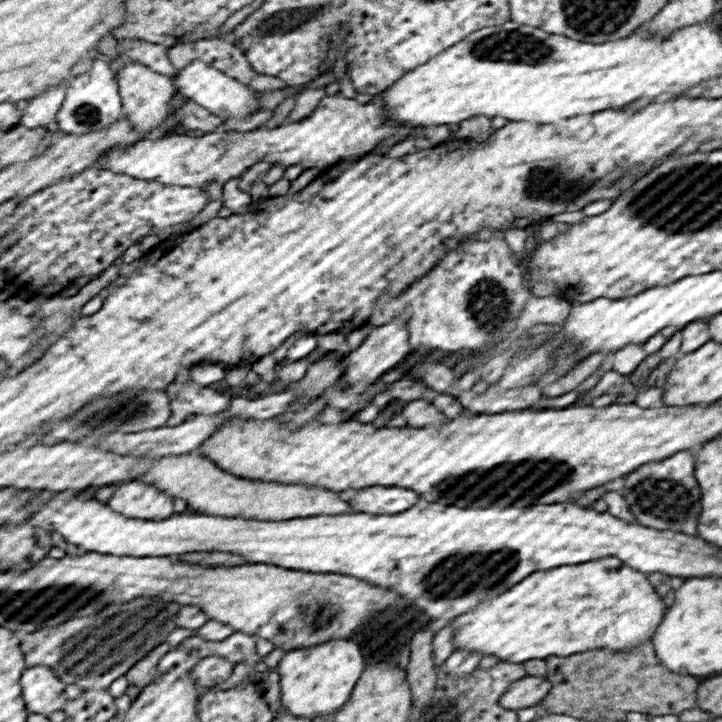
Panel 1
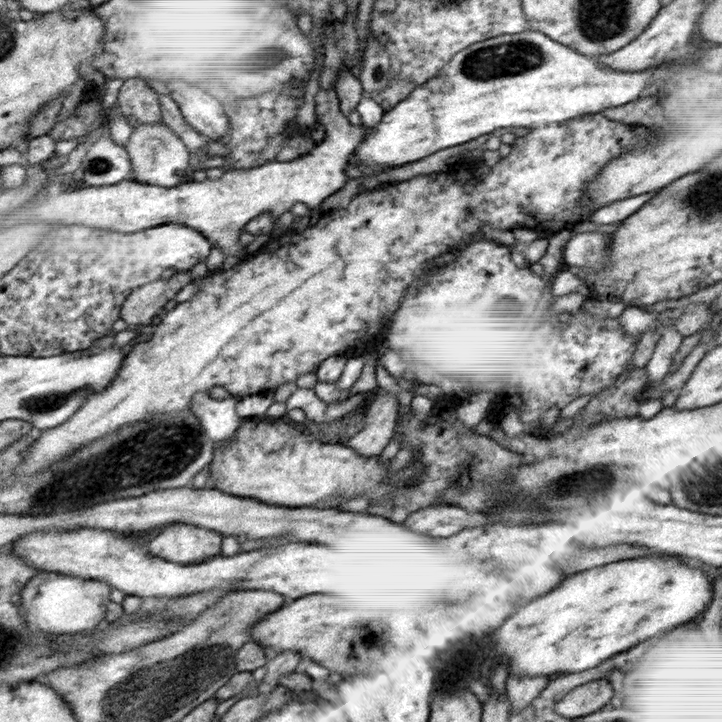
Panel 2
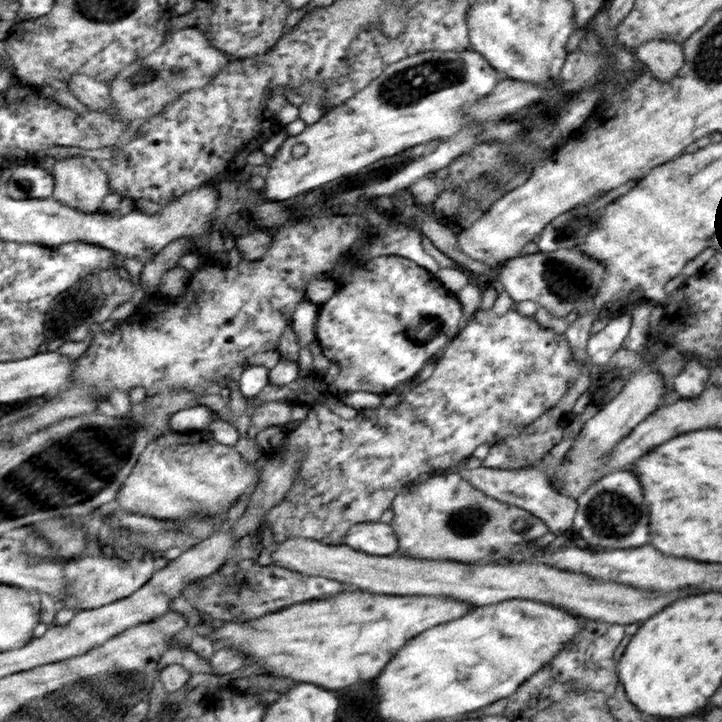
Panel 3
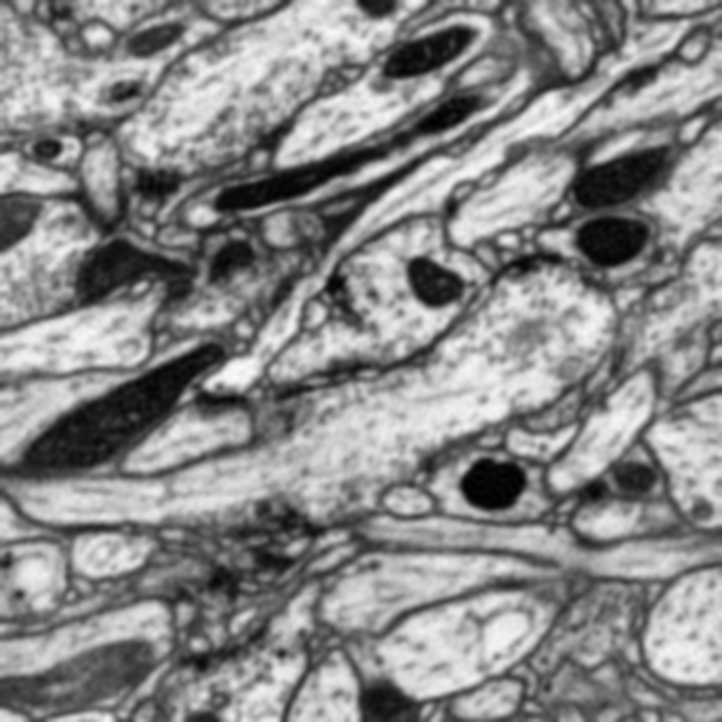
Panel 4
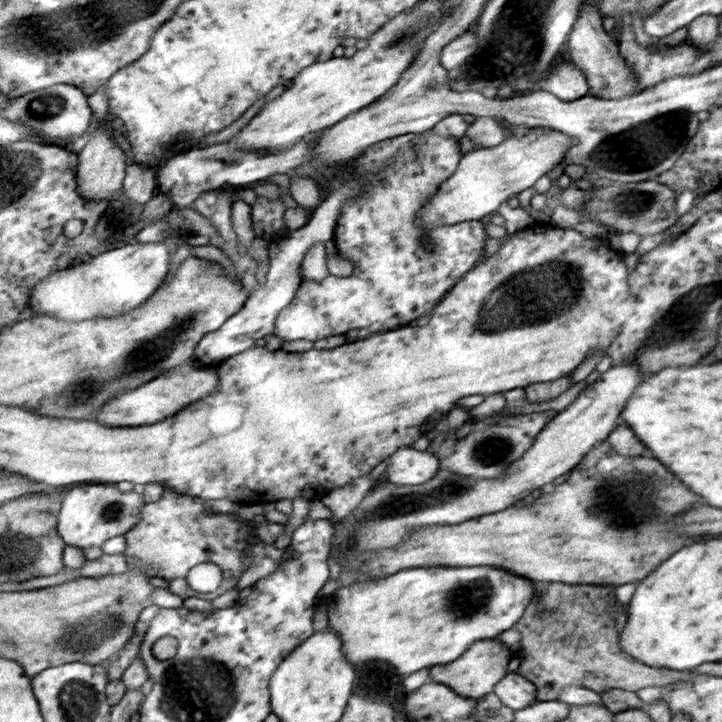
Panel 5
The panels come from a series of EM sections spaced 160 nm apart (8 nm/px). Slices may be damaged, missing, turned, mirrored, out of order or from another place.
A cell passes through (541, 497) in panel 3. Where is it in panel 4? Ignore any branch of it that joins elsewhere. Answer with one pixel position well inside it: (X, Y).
(546, 447)

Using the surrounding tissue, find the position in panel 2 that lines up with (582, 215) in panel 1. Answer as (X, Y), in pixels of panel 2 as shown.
(599, 223)

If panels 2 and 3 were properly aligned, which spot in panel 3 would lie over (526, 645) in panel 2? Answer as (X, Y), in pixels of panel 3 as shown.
(430, 677)

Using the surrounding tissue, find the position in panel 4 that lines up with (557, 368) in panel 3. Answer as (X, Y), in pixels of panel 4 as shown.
(582, 331)

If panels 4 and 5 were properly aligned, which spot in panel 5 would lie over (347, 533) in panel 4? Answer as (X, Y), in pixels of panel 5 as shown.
(342, 496)

